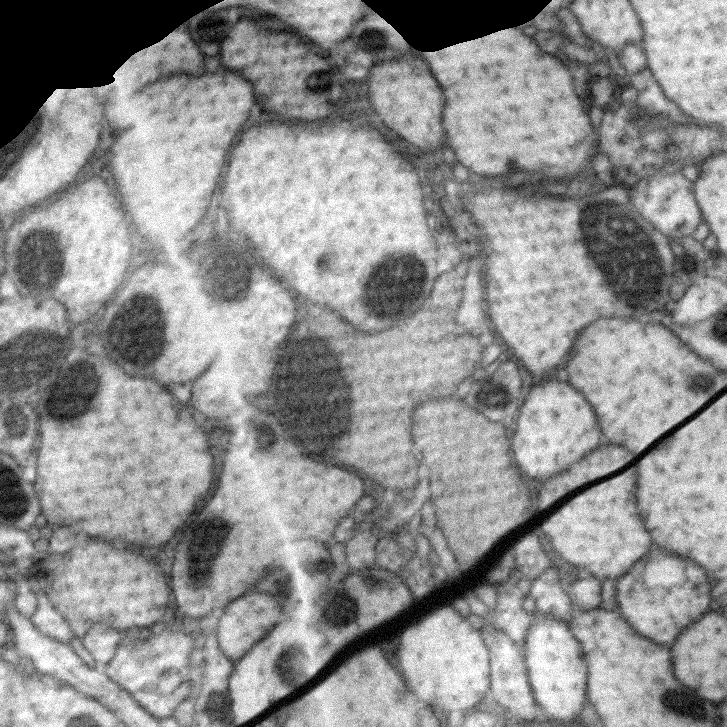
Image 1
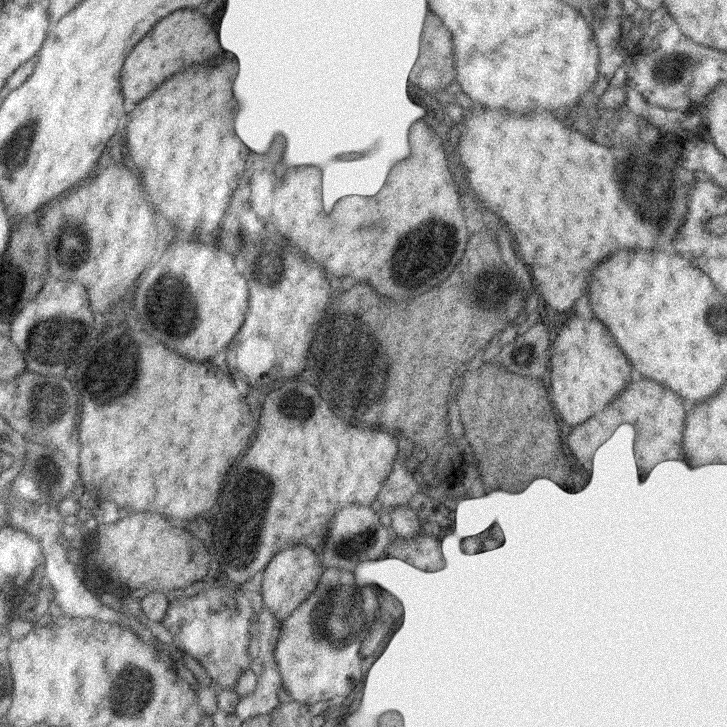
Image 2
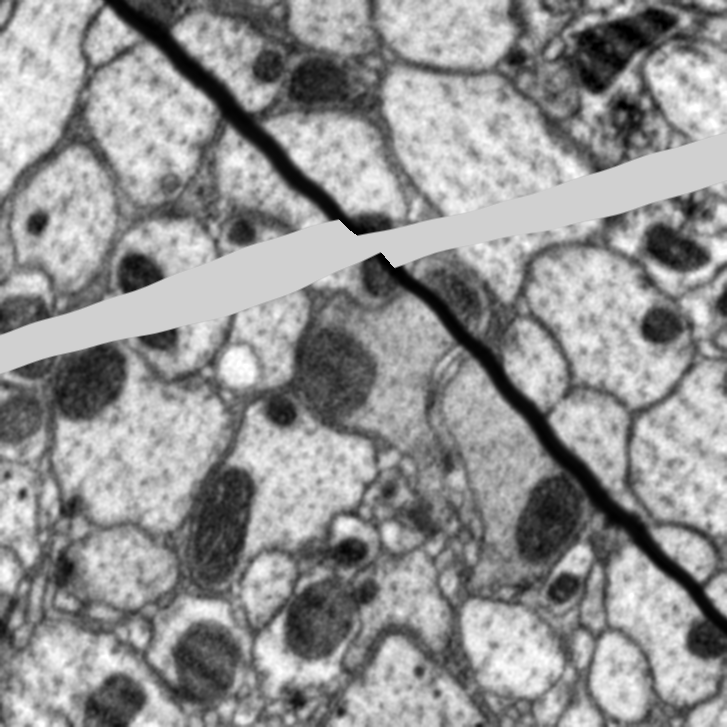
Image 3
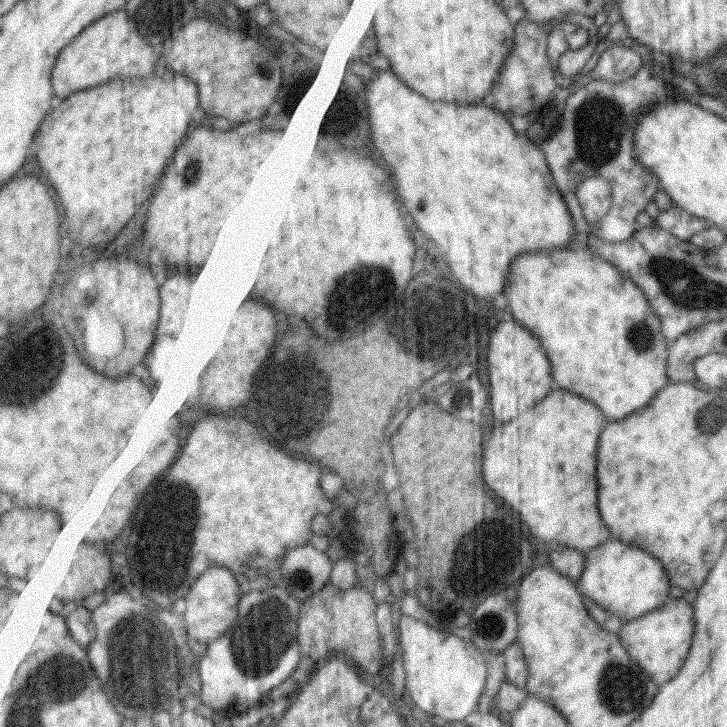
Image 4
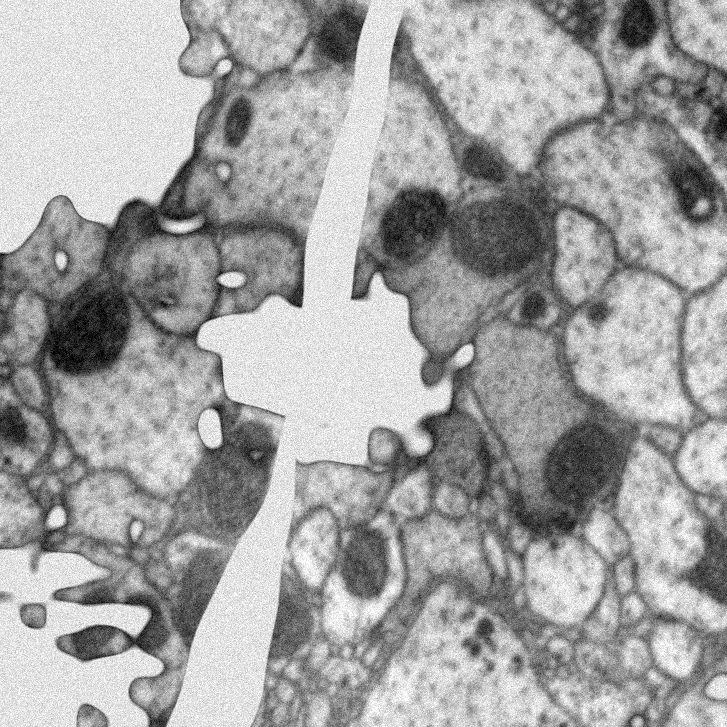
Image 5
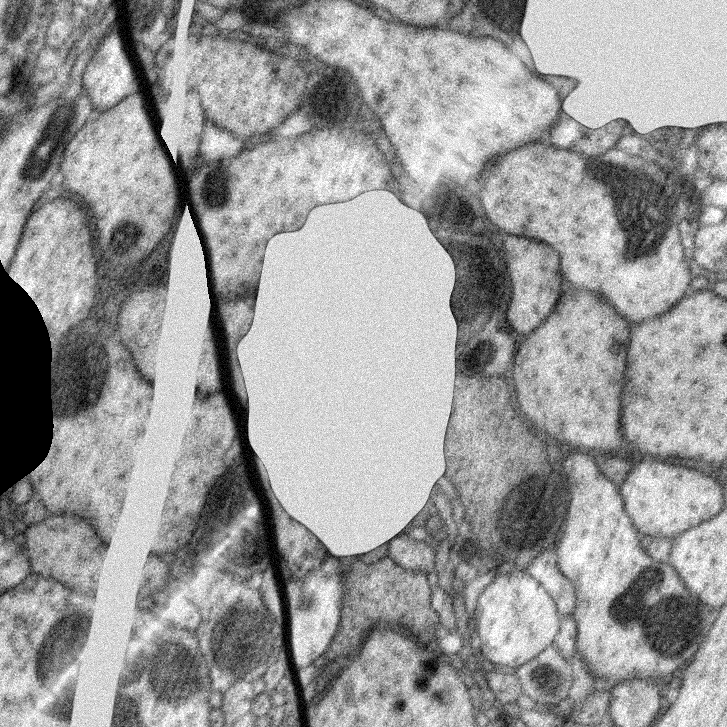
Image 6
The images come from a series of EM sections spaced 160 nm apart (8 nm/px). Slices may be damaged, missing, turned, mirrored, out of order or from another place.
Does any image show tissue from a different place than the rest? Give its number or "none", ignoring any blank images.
none

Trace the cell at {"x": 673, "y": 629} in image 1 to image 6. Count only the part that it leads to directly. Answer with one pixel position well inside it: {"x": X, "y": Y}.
{"x": 662, "y": 500}

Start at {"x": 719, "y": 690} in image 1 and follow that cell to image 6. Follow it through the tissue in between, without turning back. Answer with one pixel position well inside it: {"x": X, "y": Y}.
{"x": 714, "y": 560}

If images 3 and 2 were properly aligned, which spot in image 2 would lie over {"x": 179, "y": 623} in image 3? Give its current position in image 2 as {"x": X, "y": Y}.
{"x": 202, "y": 617}

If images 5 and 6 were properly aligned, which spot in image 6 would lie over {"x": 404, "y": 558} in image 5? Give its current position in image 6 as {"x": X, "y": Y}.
{"x": 346, "y": 593}

